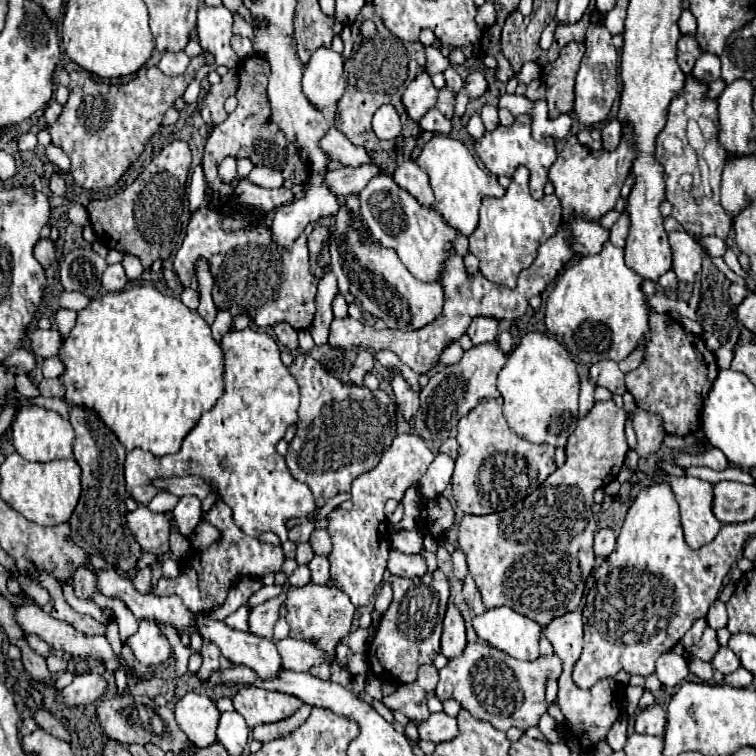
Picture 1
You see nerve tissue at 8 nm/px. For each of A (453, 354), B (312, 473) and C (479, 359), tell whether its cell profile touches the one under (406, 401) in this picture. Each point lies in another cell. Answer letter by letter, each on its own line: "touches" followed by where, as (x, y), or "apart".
A: apart
B: touches (395, 403)
C: touches (417, 409)

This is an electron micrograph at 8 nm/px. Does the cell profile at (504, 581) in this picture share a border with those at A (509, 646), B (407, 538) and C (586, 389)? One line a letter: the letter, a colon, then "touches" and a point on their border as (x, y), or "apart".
A: touches (518, 612)
B: apart
C: touches (588, 412)

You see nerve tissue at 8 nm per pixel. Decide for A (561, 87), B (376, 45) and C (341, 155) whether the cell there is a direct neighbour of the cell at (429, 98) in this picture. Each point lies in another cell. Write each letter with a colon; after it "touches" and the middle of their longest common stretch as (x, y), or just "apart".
A: apart
B: touches (408, 84)
C: apart

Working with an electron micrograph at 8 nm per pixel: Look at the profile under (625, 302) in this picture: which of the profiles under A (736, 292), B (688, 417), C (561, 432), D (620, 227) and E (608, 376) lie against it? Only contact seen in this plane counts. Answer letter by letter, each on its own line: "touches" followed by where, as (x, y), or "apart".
A: apart
B: touches (648, 323)
C: touches (560, 341)
D: touches (615, 245)
E: touches (604, 359)

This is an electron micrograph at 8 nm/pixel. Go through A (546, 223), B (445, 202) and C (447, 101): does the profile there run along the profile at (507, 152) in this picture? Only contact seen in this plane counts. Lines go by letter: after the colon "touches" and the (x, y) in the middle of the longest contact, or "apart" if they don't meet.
A: touches (529, 181)
B: touches (493, 174)
C: apart

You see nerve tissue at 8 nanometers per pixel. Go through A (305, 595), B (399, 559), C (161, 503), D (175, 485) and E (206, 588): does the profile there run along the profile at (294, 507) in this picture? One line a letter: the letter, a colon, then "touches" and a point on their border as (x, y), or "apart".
A: apart
B: apart
C: touches (154, 496)
D: touches (178, 476)
E: touches (234, 520)

